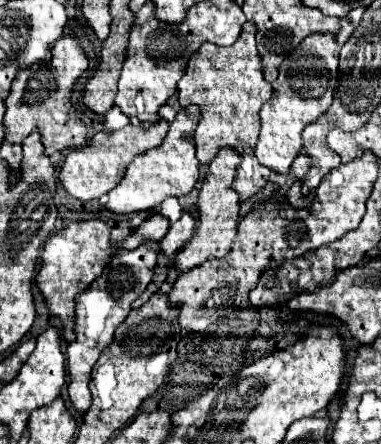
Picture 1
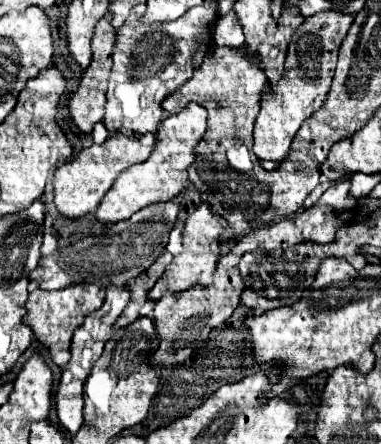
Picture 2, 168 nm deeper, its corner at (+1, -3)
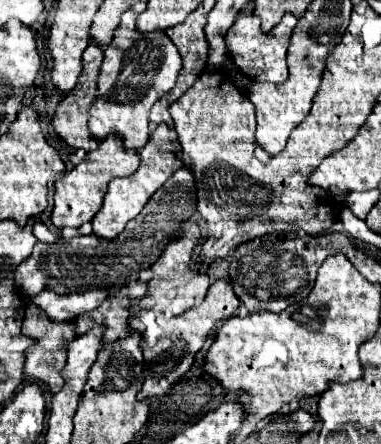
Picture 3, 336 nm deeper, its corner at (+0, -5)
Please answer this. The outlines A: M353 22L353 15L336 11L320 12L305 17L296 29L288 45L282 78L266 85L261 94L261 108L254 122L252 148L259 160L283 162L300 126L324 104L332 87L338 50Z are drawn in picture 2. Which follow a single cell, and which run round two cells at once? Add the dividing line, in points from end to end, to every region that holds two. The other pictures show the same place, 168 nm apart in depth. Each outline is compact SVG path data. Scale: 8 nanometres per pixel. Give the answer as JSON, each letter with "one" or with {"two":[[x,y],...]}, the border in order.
{"A":"one"}

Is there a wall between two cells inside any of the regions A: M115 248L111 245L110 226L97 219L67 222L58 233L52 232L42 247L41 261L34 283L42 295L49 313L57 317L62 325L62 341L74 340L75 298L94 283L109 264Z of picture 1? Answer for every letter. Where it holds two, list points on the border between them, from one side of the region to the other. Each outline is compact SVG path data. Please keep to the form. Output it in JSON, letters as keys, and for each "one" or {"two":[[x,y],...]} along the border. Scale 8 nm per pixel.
{"A":"one"}

